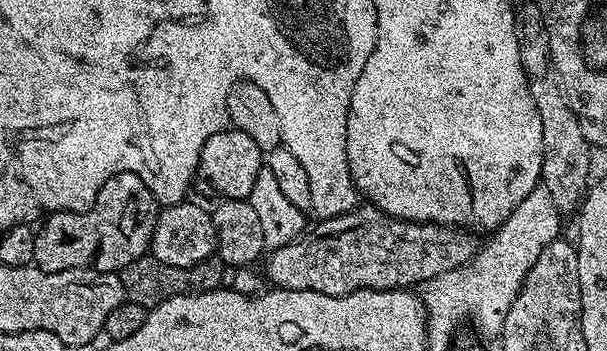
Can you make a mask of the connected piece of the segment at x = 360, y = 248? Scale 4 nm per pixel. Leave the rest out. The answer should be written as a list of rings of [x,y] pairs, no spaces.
[[[359,204],[355,209],[349,210],[346,214],[340,214],[334,218],[323,218],[316,223],[318,226],[310,225],[308,229],[301,233],[295,240],[283,244],[278,250],[272,251],[268,255],[269,263],[265,266],[265,274],[270,278],[274,287],[282,290],[310,290],[319,292],[327,296],[347,296],[356,290],[400,290],[402,288],[417,288],[422,282],[431,280],[435,276],[443,276],[443,272],[451,272],[455,268],[465,266],[472,258],[477,256],[479,242],[476,242],[474,235],[468,230],[458,228],[453,224],[442,224],[440,222],[412,222],[391,216],[383,212],[378,206],[372,204]]]

